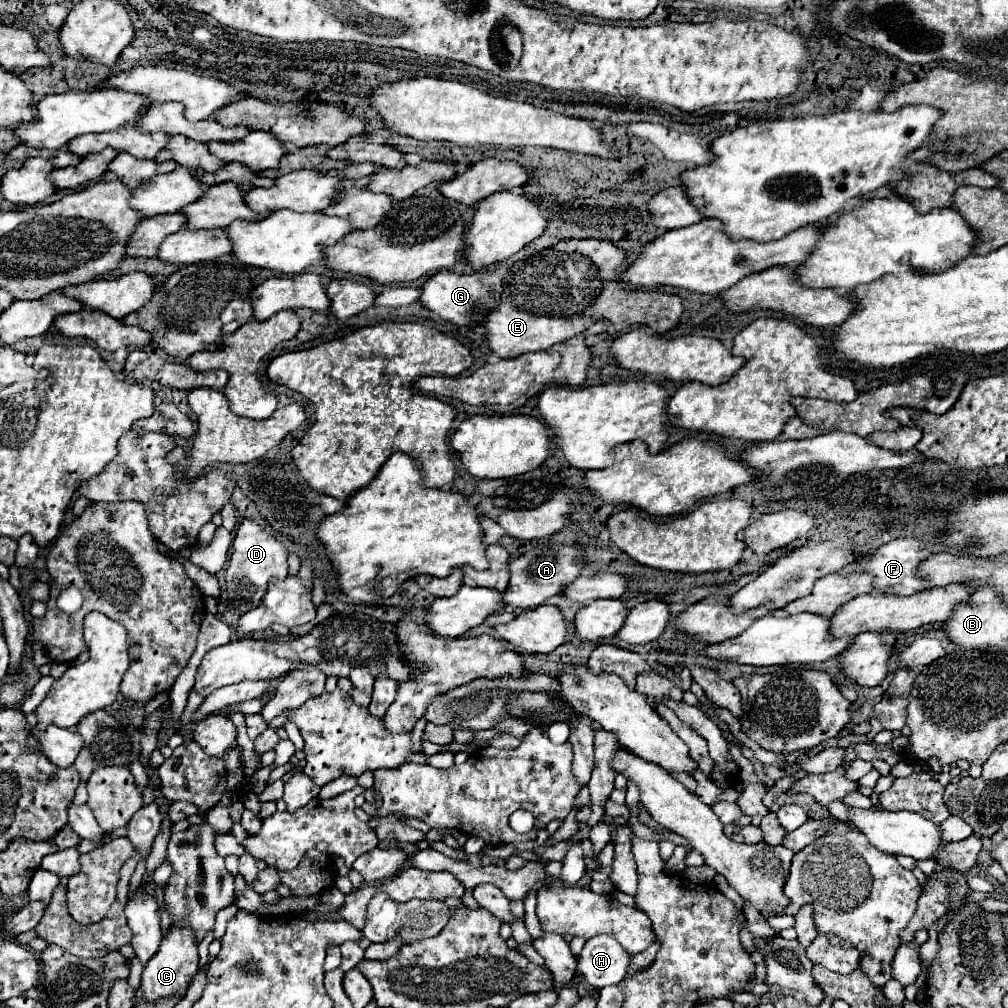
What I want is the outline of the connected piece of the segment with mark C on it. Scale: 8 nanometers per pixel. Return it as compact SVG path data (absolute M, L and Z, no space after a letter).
M173 926L161 940L159 952L147 962L141 978L141 1000L143 1002L157 1002L161 998L183 998L193 976L197 974L199 968L199 954L197 954L197 944L187 926Z

